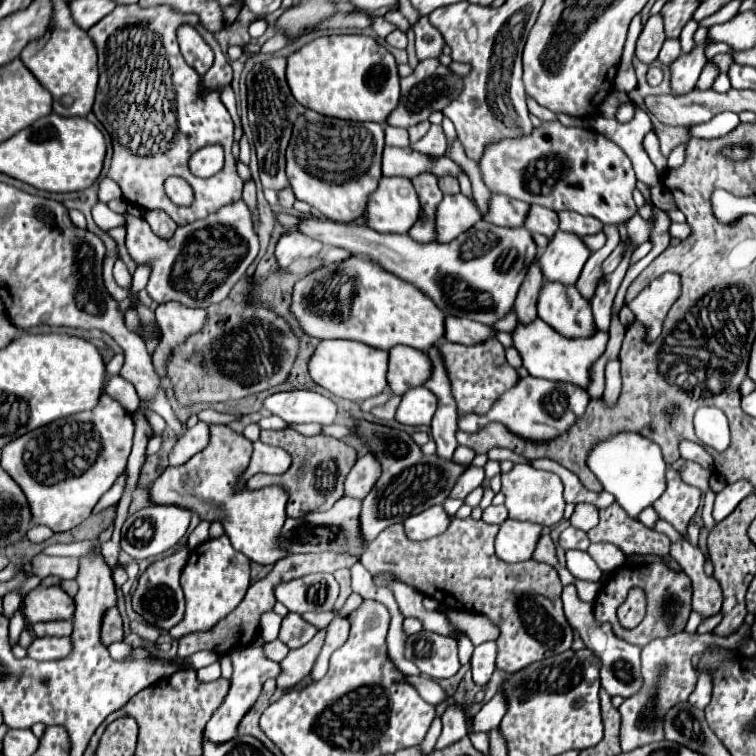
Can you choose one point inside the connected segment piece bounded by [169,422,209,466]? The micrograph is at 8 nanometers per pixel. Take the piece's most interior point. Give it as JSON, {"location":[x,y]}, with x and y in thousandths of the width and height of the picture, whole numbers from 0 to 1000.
{"location":[258,581]}

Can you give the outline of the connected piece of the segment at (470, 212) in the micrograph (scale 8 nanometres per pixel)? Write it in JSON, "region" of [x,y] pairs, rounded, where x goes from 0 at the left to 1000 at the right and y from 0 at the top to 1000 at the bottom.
{"region":[[[612,257],[589,259],[583,270],[578,272],[575,283],[575,299],[578,299],[578,320],[597,320],[610,307],[623,302],[634,288],[631,272]]]}

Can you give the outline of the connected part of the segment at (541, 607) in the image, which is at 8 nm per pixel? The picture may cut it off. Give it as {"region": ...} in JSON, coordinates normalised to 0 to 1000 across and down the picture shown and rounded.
{"region":[[[602,683],[597,685],[594,698],[583,709],[575,709],[562,717],[544,717],[538,714],[533,704],[533,693],[520,693],[517,698],[509,698],[488,720],[488,728],[478,735],[478,746],[493,762],[517,759],[522,767],[552,778],[557,786],[575,791],[581,799],[591,804],[607,804],[607,807],[642,812],[663,833],[663,841],[657,844],[657,854],[660,854],[657,884],[671,892],[679,892],[687,884],[694,884],[710,873],[753,860],[758,852],[758,831],[755,825],[750,825],[750,817],[745,812],[745,802],[742,802],[745,772],[739,767],[737,754],[729,751],[726,746],[700,741],[700,743],[687,743],[684,757],[681,757],[676,746],[655,735],[655,728],[652,728],[655,706],[657,706],[655,693],[642,693],[639,688],[626,688],[626,685],[610,688]]]}

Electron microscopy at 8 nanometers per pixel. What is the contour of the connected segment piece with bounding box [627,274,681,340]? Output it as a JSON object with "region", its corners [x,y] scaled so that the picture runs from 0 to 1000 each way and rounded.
{"region":[[[877,362],[864,370],[851,386],[845,386],[829,405],[845,426],[856,434],[856,450],[866,450],[874,442],[877,423],[901,386],[896,362]]]}

